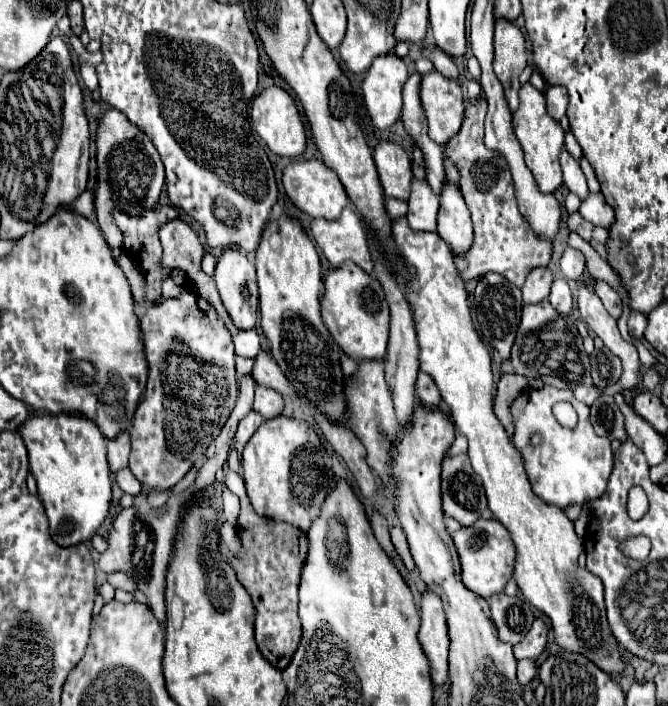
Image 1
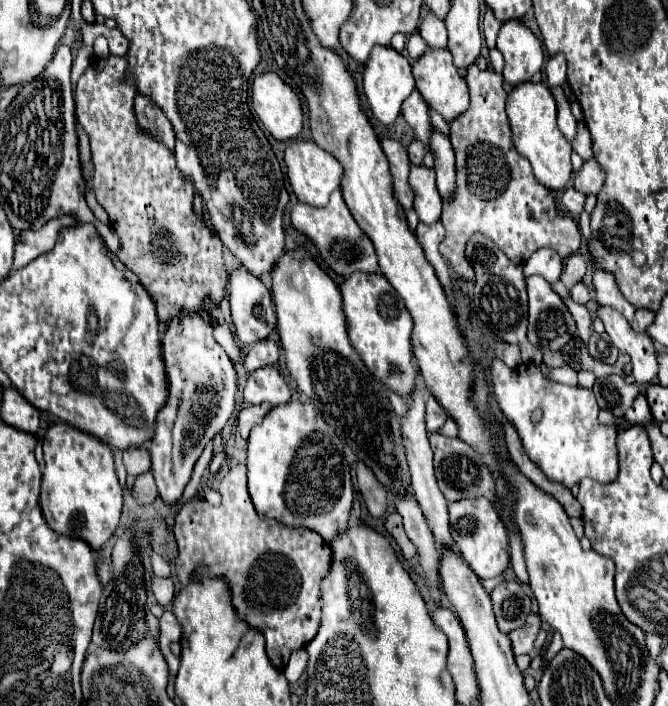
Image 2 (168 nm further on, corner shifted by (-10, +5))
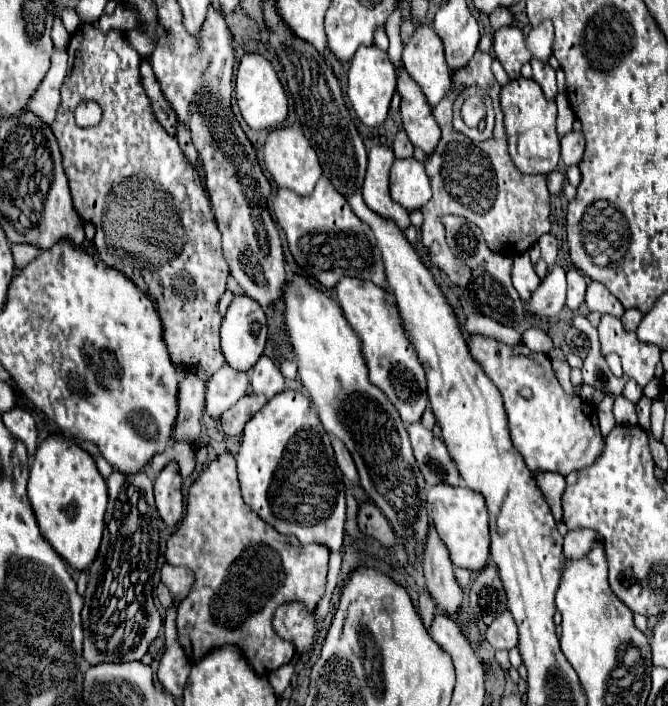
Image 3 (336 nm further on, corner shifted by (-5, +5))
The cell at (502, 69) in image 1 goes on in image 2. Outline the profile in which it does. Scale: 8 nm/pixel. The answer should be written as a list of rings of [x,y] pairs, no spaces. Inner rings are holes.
[[[508,20],[502,24],[496,48],[504,56],[506,64],[502,76],[510,86],[530,82],[532,76],[542,70],[542,42],[532,34],[528,26],[518,20]]]

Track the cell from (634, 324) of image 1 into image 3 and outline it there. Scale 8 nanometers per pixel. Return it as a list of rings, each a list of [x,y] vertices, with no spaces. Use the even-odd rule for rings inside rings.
[[[631,308],[631,310],[625,310],[625,314],[623,314],[623,318],[621,318],[621,322],[623,322],[623,328],[625,328],[627,332],[633,332],[633,330],[637,330],[637,326],[639,326],[641,318],[643,318],[643,314],[641,314],[639,310],[635,310],[635,308]]]

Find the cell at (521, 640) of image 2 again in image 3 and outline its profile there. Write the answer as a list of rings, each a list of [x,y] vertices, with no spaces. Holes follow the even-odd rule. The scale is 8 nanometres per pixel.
[[[503,612],[485,630],[485,640],[497,650],[511,650],[517,646],[517,624],[511,612]]]

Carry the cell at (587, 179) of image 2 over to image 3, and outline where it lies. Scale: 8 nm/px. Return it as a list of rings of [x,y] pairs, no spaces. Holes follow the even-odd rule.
[[[571,130],[561,138],[561,160],[565,166],[577,164],[583,156],[583,134],[577,130]]]

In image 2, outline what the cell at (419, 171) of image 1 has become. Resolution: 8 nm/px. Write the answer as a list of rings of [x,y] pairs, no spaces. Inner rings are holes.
[[[414,138],[414,142],[408,146],[408,154],[410,154],[410,162],[420,166],[422,158],[424,158],[424,146],[420,146],[420,142],[416,142],[416,138]]]

